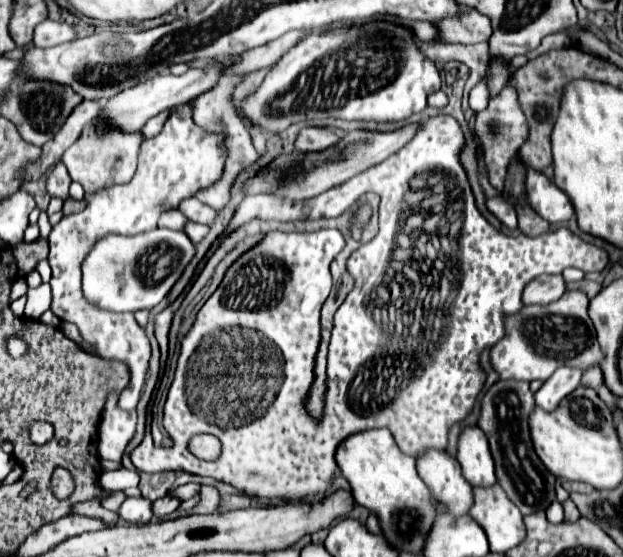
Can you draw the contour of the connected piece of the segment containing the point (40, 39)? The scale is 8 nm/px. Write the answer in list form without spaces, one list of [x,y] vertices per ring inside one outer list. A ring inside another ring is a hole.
[[[50,18],[42,20],[34,28],[34,46],[36,48],[50,48],[62,42],[70,42],[76,38],[76,32],[66,22],[54,22]]]

